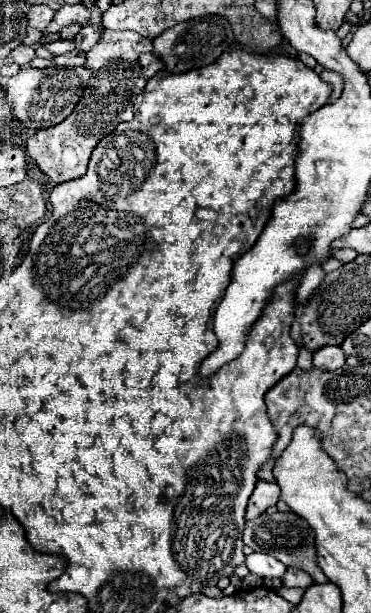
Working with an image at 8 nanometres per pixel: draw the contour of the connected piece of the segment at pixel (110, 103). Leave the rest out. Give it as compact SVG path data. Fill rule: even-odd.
M104 29L100 41L86 53L84 67L92 73L92 77L82 93L82 99L78 101L78 107L74 107L62 123L48 129L38 129L26 141L28 155L54 183L64 183L86 175L90 155L100 139L112 133L118 123L134 119L134 101L146 85L138 57L146 51L152 51L150 39L144 39L138 33Z

